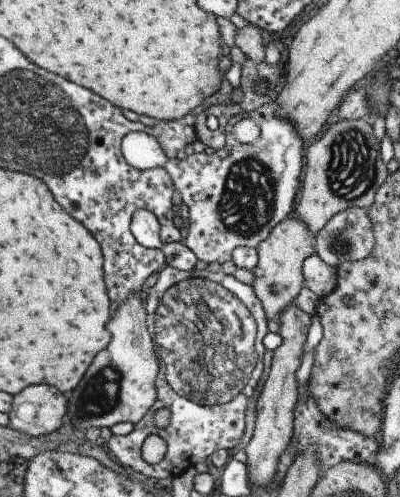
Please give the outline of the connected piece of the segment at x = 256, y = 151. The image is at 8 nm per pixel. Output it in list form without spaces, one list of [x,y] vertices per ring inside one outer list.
[[[272,102],[260,106],[260,109],[246,113],[250,117],[260,133],[250,143],[238,143],[232,135],[232,127],[240,118],[235,115],[226,123],[225,142],[220,150],[214,150],[211,155],[203,152],[193,153],[179,160],[167,158],[154,137],[144,132],[130,132],[120,140],[120,153],[128,165],[142,171],[153,171],[155,168],[162,168],[170,176],[173,189],[180,193],[181,201],[188,209],[188,231],[184,238],[184,245],[194,253],[197,259],[224,263],[232,257],[232,251],[236,247],[246,246],[256,249],[256,245],[262,243],[271,229],[290,213],[296,192],[298,191],[300,169],[302,169],[302,147],[304,143],[296,129],[290,125],[290,121],[274,117],[276,103]]]

